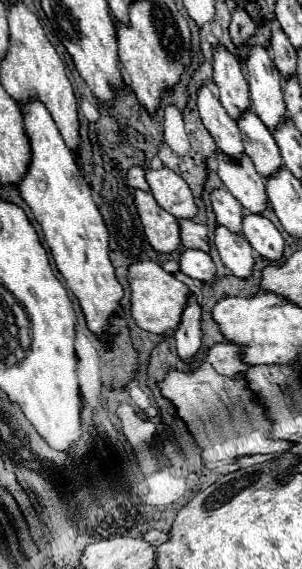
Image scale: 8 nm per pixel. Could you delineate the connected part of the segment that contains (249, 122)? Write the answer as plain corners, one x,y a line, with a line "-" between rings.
251,110
243,112
237,124
239,130
243,132
241,138
243,138
245,154
253,160
259,174
271,176
283,164
271,130

